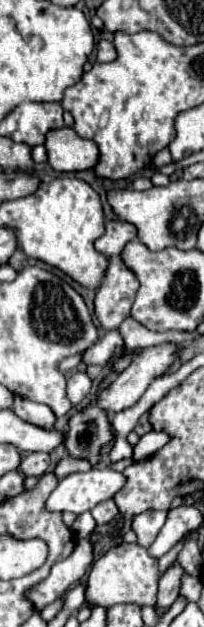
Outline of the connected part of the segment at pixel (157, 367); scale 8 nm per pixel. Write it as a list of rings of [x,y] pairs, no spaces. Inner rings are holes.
[[[171,343],[143,349],[143,353],[135,357],[133,363],[119,373],[105,391],[99,393],[97,407],[107,413],[119,413],[133,407],[149,383],[161,377],[173,359],[175,347]]]

